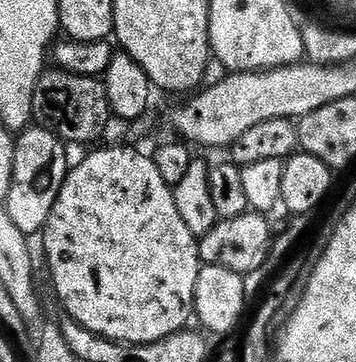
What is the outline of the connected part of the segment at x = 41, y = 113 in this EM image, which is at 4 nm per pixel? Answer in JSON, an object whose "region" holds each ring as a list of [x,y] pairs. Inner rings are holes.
{"region":[[[49,68],[34,87],[32,116],[37,126],[52,130],[61,141],[92,141],[112,117],[112,108],[103,80],[66,73],[63,69]]]}

